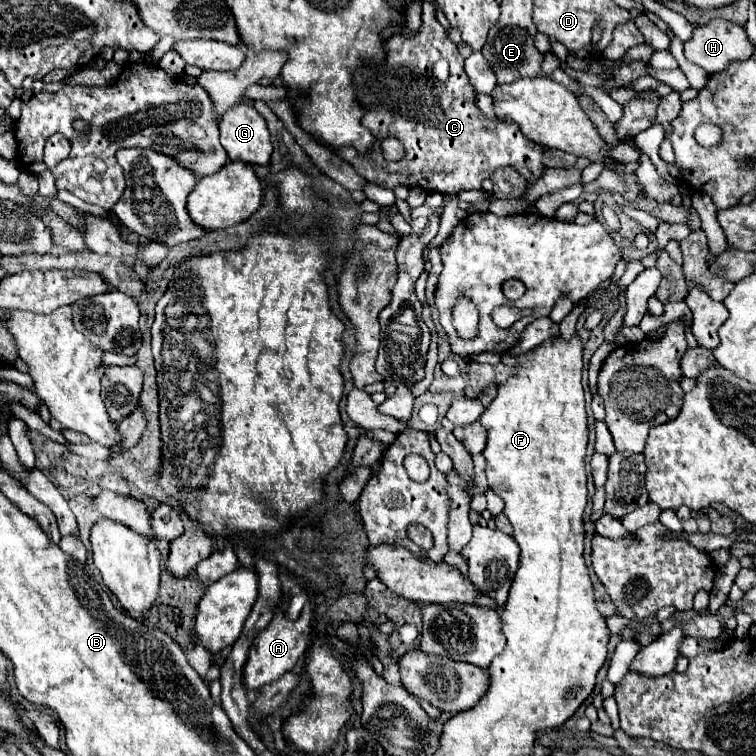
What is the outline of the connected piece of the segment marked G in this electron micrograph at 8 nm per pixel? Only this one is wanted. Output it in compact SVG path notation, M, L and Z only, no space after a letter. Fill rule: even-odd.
M237 104L229 108L219 120L221 144L227 150L229 160L241 160L247 164L267 166L273 146L265 118L249 104Z

